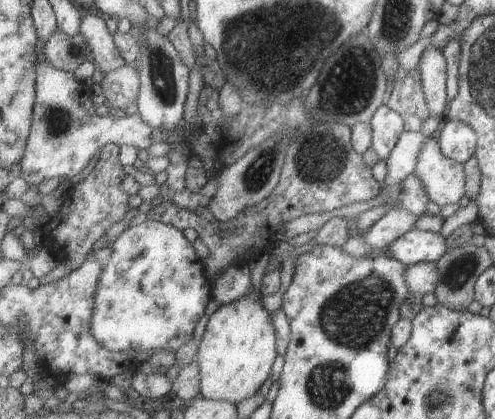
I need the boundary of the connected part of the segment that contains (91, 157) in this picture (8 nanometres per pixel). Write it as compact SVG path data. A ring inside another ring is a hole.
M42 49L38 53L37 64L37 103L34 106L33 129L29 137L29 142L22 159L20 176L31 186L38 185L46 179L56 179L59 177L70 178L78 175L90 161L97 163L102 151L102 146L116 144L117 146L134 146L136 149L147 149L150 146L150 137L146 143L138 143L142 137L144 129L143 119L138 114L125 114L120 118L115 118L111 114L100 116L96 113L96 105L92 101L92 92L95 87L89 86L86 82L79 80L75 72L67 72L55 68L45 56Z

